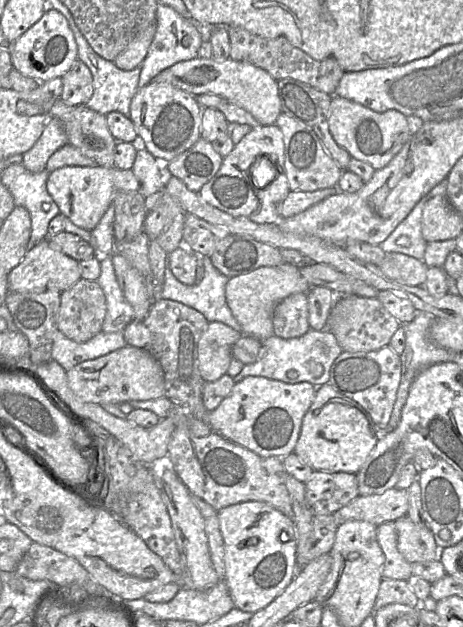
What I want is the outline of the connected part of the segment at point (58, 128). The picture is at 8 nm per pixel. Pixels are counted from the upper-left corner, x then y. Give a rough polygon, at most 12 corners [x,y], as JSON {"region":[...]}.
{"region":[[51,117],[35,144],[22,154],[28,171],[45,169],[67,143],[63,123]]}

